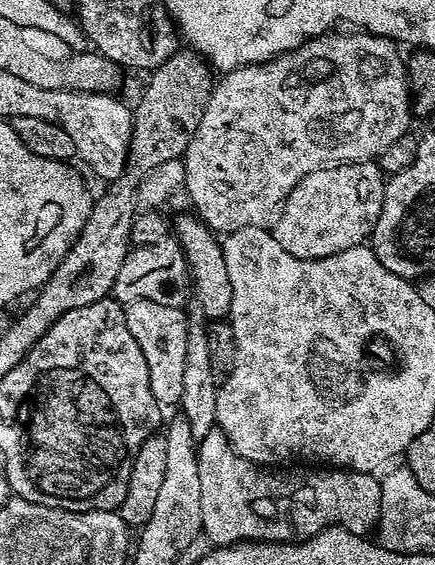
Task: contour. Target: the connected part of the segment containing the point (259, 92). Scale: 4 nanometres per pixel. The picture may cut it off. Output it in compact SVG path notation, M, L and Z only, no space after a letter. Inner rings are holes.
M354 32L351 38L334 38L335 36L323 36L321 38L311 38L310 41L304 43L303 46L298 46L295 50L290 50L287 54L281 54L278 58L272 58L268 62L260 62L257 66L242 66L238 70L231 70L225 75L226 78L222 83L215 85L210 91L210 99L208 100L208 108L204 108L204 120L200 120L200 128L196 128L196 136L188 144L184 155L186 164L186 181L184 183L185 193L190 193L190 198L195 202L196 213L211 230L215 232L229 232L232 230L239 230L245 226L265 226L269 227L271 224L277 222L278 217L282 214L281 205L286 201L286 197L292 192L292 188L296 188L296 184L300 184L300 180L304 180L304 176L308 176L317 170L323 170L326 166L333 166L343 162L369 162L377 159L394 141L400 140L402 134L407 133L411 129L412 123L412 95L410 92L410 77L406 75L406 58L401 54L399 43L395 42L393 38L379 38L376 34L368 34L365 32Z

